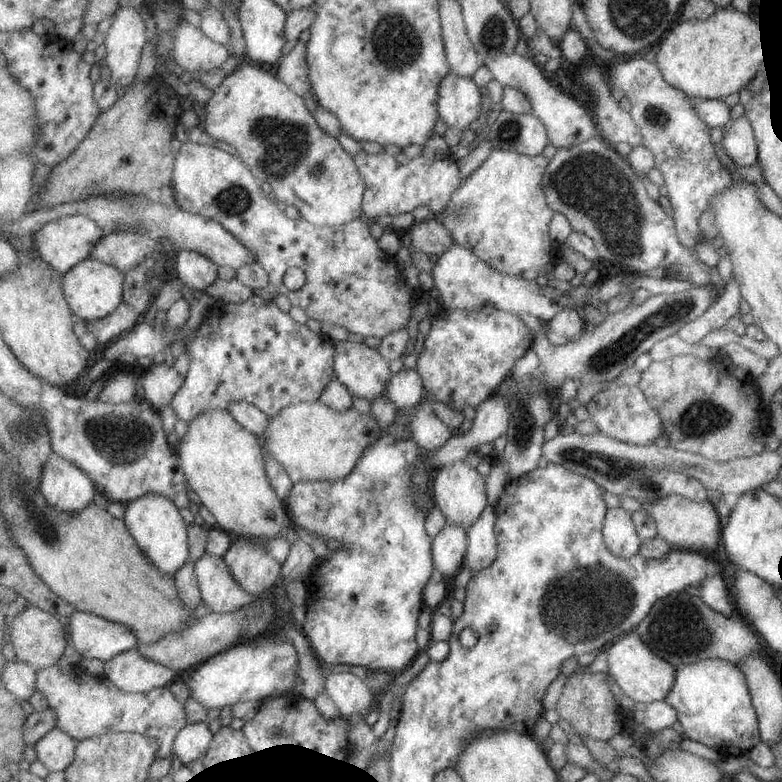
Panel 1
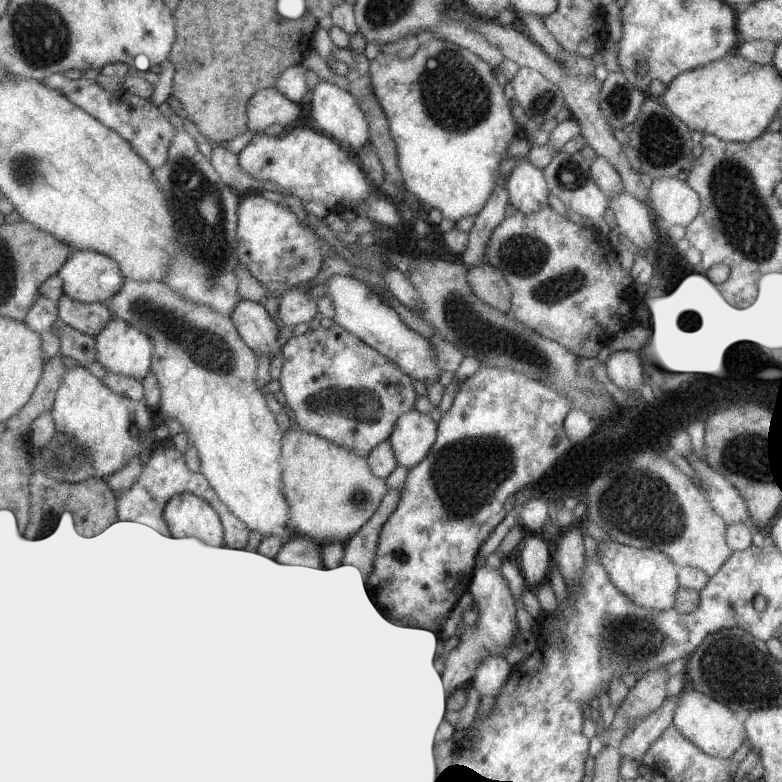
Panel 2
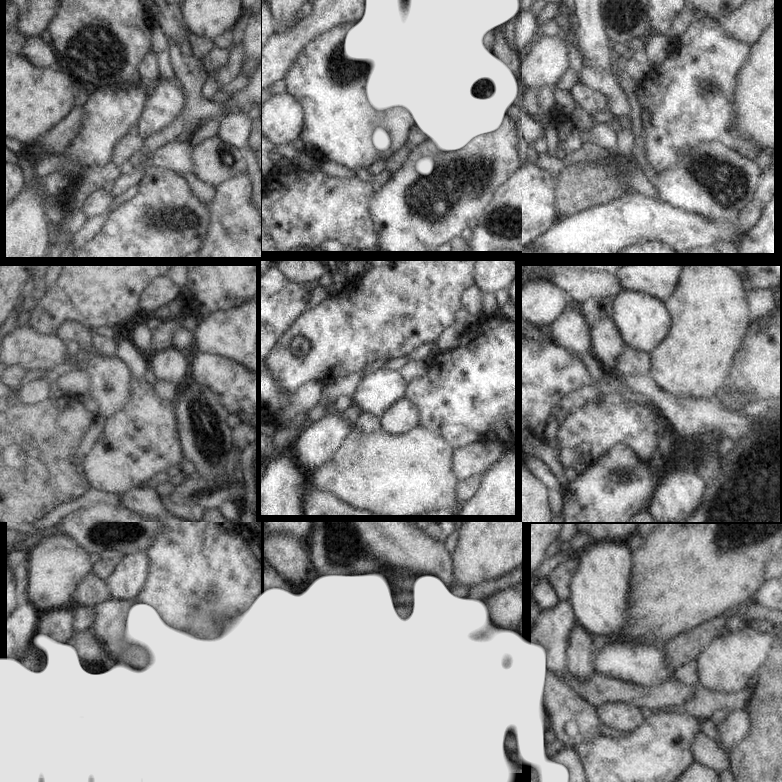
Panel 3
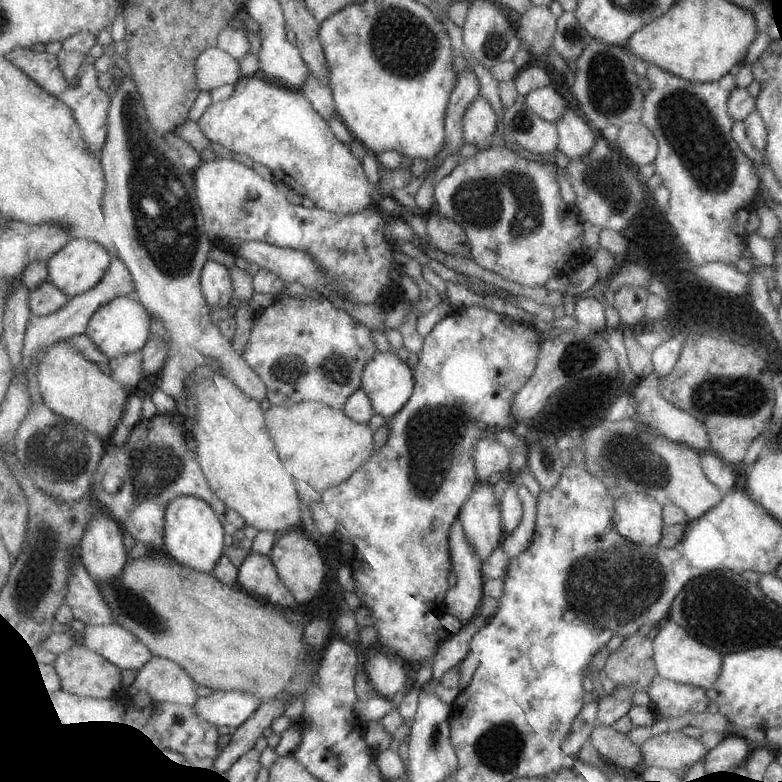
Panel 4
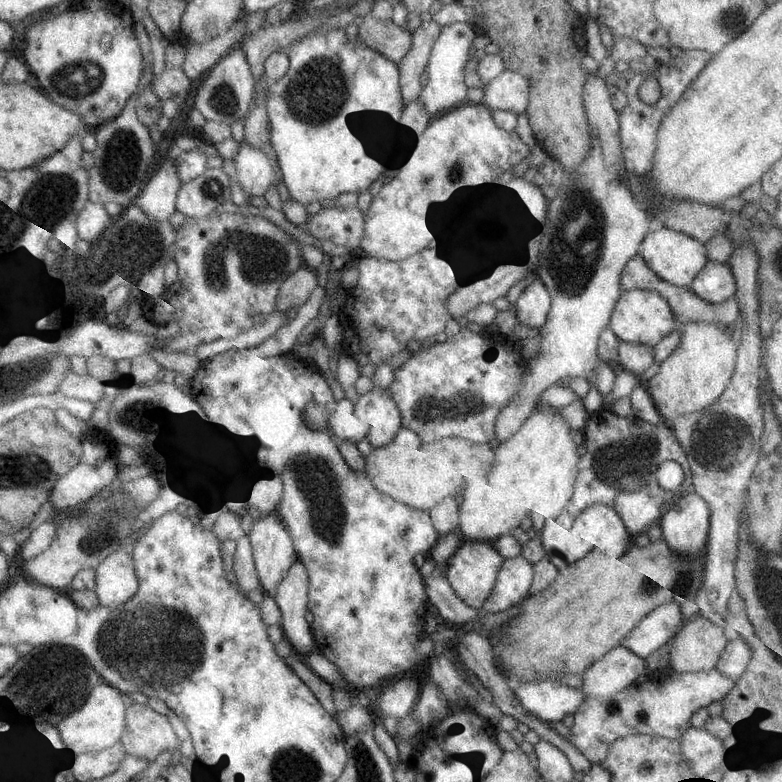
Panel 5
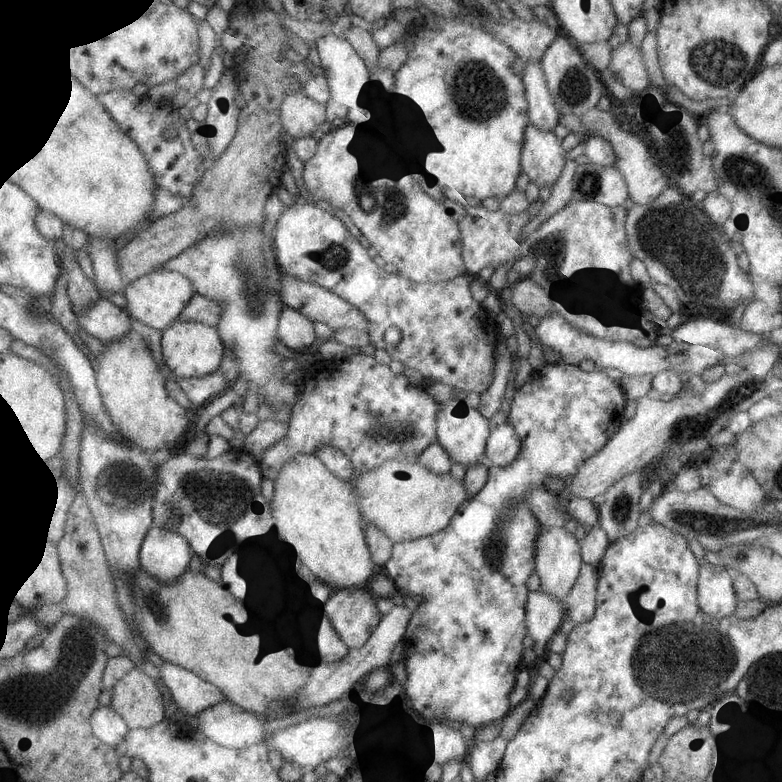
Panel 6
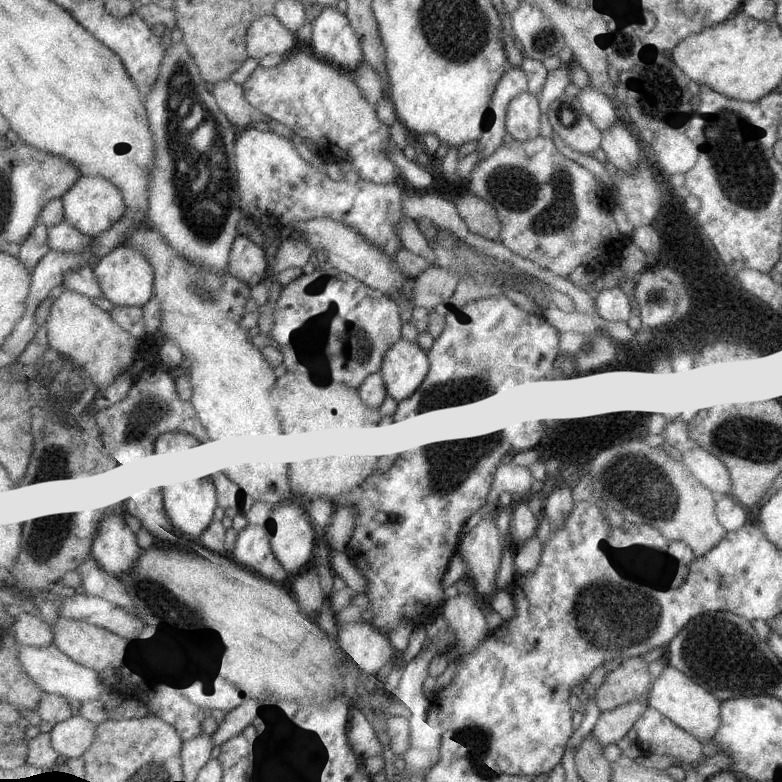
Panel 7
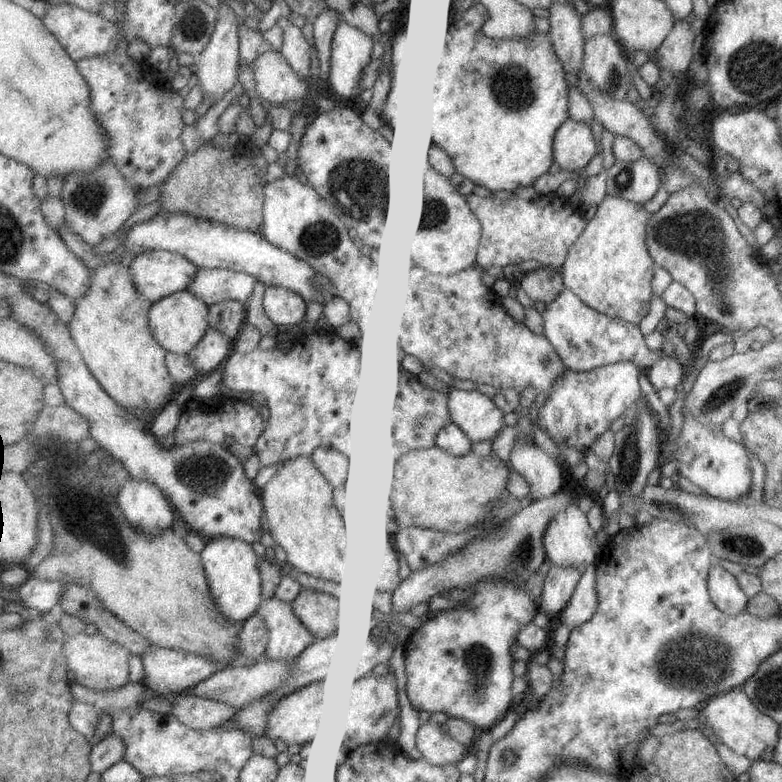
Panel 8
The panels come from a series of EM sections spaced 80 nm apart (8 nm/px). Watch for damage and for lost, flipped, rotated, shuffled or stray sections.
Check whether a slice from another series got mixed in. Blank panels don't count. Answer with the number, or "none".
none

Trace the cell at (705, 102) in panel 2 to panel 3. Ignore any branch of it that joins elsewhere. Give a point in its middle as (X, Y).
(22, 102)

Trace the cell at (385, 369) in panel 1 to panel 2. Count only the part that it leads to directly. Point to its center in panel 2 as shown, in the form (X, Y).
(413, 434)

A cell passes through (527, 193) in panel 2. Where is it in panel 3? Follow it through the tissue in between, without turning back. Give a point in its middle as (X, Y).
(281, 120)

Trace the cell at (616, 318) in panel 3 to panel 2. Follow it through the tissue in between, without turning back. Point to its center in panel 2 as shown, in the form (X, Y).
(125, 349)

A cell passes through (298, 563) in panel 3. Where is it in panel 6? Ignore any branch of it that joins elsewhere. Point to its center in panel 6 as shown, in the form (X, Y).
(544, 615)

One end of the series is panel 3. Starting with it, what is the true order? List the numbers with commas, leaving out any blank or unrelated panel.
3, 8, 1, 6, 5, 4, 7, 2

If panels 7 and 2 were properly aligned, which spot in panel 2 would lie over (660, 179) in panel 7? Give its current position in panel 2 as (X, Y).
(662, 233)

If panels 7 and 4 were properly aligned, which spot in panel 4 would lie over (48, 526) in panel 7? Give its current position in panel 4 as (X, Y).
(38, 558)

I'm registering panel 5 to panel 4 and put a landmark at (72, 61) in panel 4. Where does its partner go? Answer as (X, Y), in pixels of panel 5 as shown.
(646, 71)

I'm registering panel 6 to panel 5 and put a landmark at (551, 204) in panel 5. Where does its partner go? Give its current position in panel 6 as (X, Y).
(274, 236)

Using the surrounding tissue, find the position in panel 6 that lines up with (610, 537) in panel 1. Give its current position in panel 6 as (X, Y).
(707, 597)

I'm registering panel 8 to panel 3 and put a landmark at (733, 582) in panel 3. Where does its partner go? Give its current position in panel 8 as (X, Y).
(98, 582)

